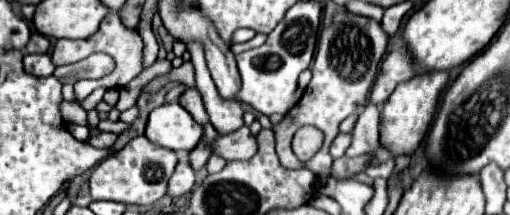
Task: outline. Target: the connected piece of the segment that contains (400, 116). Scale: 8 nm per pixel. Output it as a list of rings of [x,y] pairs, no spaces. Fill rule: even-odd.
[[[429,73],[429,75],[417,75],[405,83],[401,83],[391,97],[383,103],[381,109],[381,125],[379,125],[379,133],[381,133],[381,145],[393,155],[393,157],[401,157],[401,155],[411,155],[419,143],[423,141],[435,109],[437,109],[437,101],[439,95],[443,91],[443,87],[449,81],[449,73]]]

